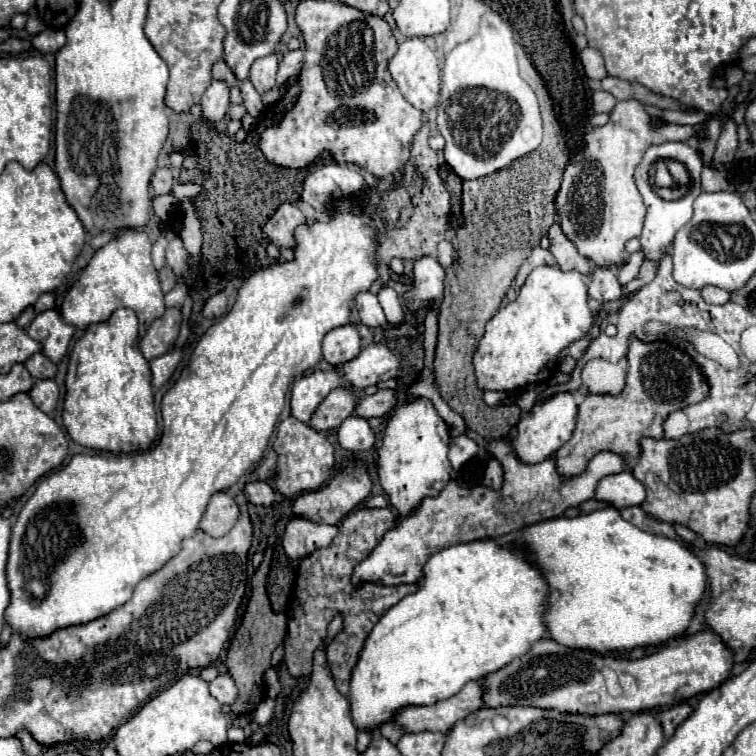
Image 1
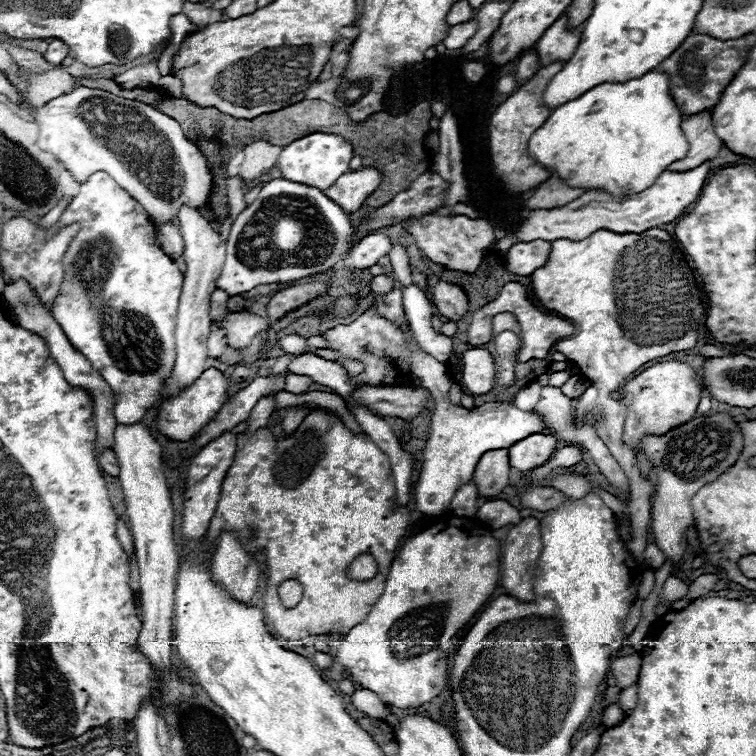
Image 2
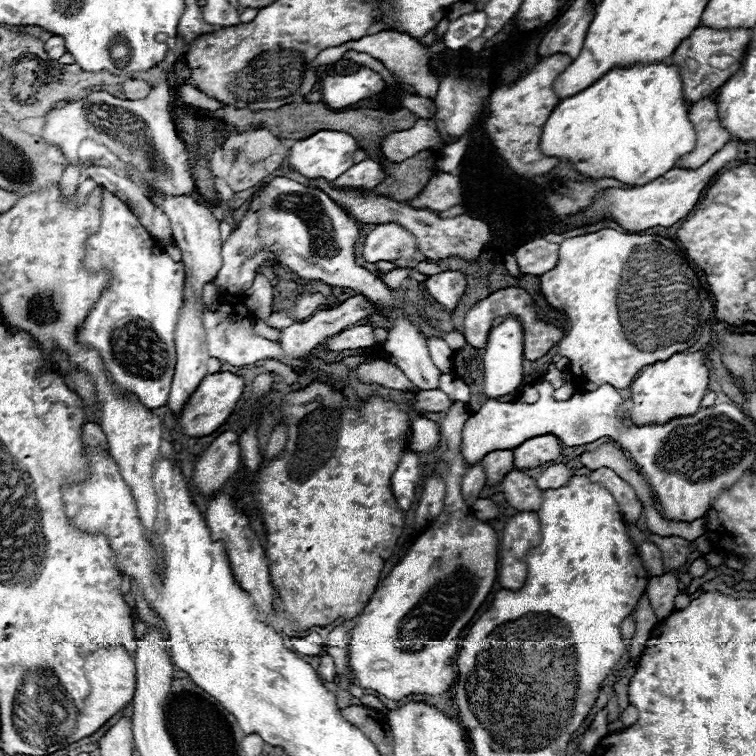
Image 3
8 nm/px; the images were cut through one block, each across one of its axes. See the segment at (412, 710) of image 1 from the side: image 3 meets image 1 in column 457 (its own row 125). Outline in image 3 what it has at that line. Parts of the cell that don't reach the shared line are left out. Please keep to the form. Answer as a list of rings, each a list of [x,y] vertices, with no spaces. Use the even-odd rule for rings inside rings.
[[[702,98],[698,102],[692,102],[690,120],[696,130],[696,148],[688,156],[682,156],[676,166],[698,168],[704,162],[708,162],[720,148],[724,148],[724,144],[732,136],[722,126],[722,120],[718,116],[716,98]]]

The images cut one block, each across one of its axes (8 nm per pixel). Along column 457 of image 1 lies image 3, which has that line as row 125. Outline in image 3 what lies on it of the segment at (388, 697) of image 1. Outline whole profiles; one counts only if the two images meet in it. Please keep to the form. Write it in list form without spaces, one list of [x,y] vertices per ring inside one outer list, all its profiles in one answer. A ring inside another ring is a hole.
[[[666,62],[616,66],[608,70],[600,80],[584,88],[582,92],[560,100],[552,116],[544,124],[540,148],[546,156],[558,156],[568,160],[574,168],[590,178],[616,178],[630,186],[644,186],[664,172],[696,146],[696,132],[688,118],[686,100],[682,94],[682,80],[678,68]]]

